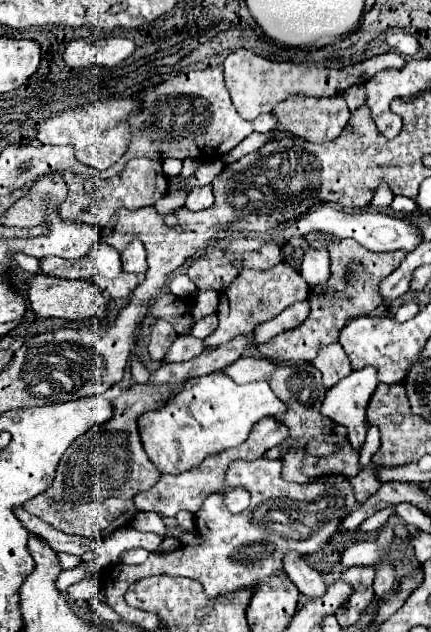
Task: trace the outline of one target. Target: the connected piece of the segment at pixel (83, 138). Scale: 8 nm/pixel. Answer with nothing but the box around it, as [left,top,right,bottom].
[37,96,143,172]

